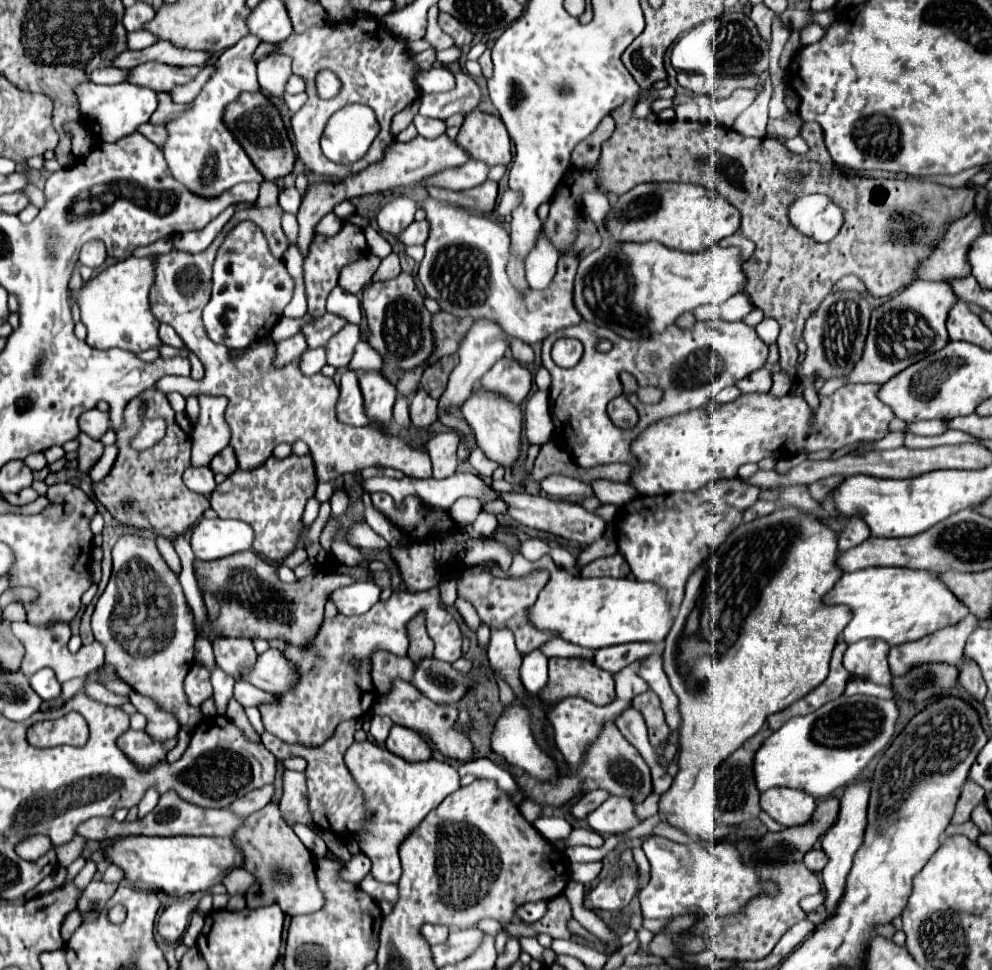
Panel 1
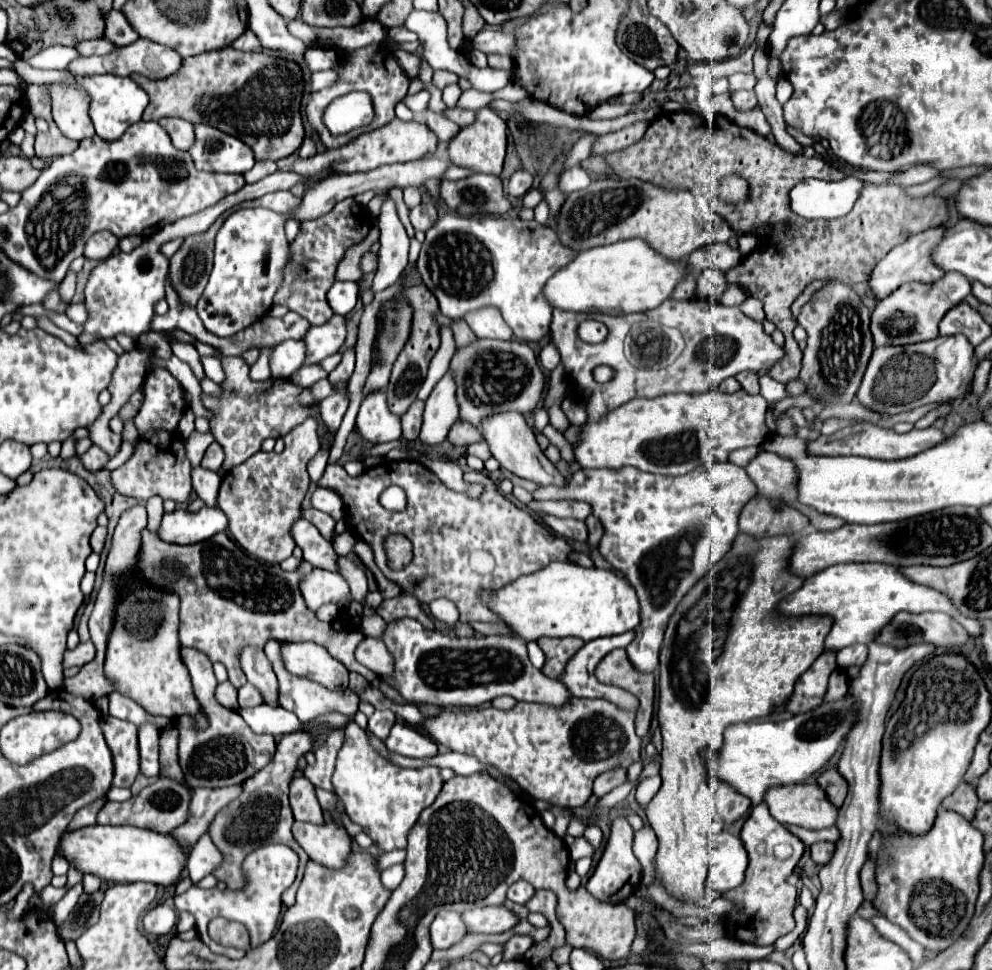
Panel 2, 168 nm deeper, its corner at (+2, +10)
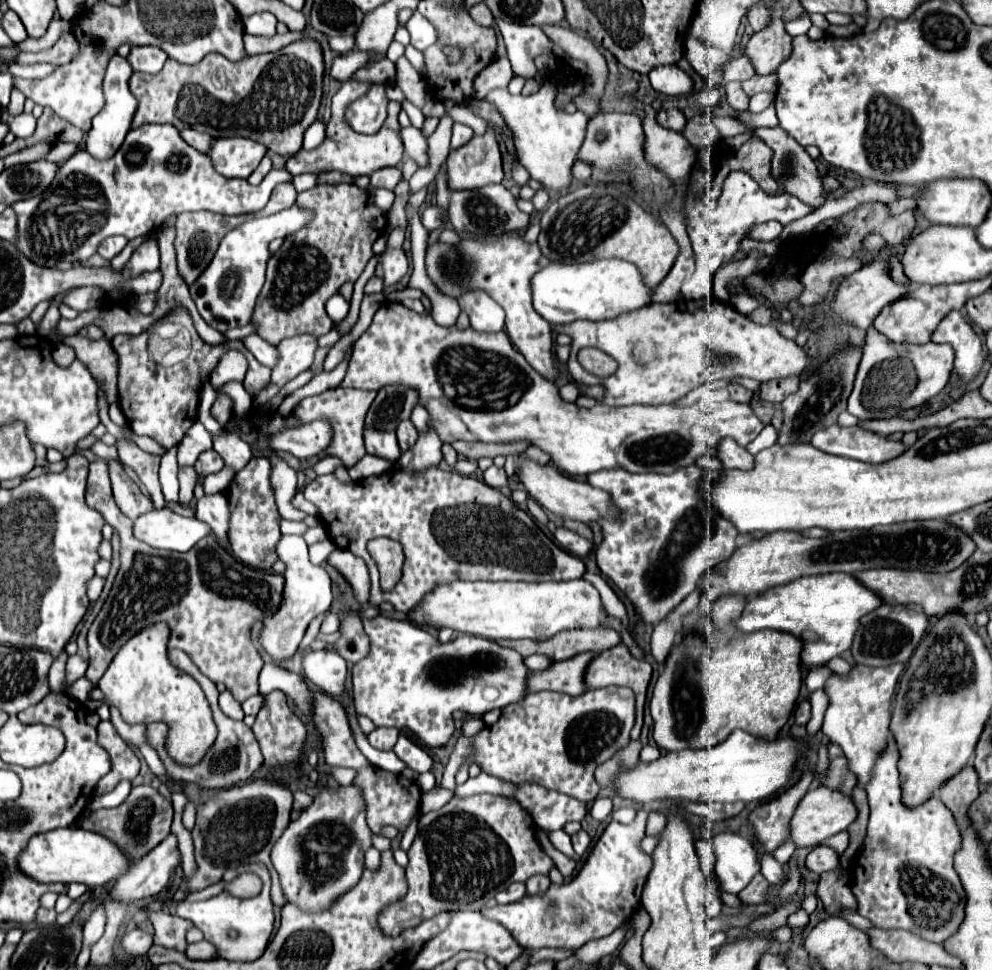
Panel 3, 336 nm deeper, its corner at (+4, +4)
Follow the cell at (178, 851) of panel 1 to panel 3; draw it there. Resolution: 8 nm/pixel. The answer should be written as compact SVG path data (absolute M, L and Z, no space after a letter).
M65 827L33 835L19 853L17 867L37 883L83 883L87 887L99 887L125 875L129 861L109 839L93 831L83 831L81 827Z

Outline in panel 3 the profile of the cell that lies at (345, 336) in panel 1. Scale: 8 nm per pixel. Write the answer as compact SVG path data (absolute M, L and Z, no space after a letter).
M309 335L289 337L277 345L277 351L279 351L279 361L271 371L271 383L257 397L257 403L269 401L269 397L273 397L281 389L281 385L285 385L287 381L309 369L309 365L313 363L313 353L317 351L317 339Z

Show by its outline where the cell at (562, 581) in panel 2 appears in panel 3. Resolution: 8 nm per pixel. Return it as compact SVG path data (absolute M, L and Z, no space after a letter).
M453 581L447 585L437 585L429 591L421 605L413 607L407 617L419 627L433 627L433 629L453 629L455 633L477 635L485 639L535 639L543 641L553 637L557 631L563 629L577 629L577 627L597 627L605 623L609 627L619 629L623 643L637 659L644 659L645 652L635 645L621 623L609 617L599 601L597 589L585 581L547 581L547 583L513 583L513 581Z

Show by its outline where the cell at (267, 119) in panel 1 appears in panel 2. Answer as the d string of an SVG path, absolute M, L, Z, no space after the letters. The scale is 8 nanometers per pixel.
M231 47L219 51L207 51L183 61L179 73L151 81L143 75L131 75L149 95L145 121L157 121L161 117L181 117L191 123L205 123L221 129L243 143L247 143L257 161L279 161L293 155L303 143L301 121L301 97L303 97L303 73L297 63L277 59L277 55L245 53Z

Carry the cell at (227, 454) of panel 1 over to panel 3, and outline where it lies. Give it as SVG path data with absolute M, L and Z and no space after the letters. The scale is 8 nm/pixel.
M213 449L203 451L203 453L199 455L197 463L195 463L197 475L203 475L203 477L207 477L207 475L211 475L211 473L217 473L217 471L221 471L221 469L223 469L223 459L221 459L219 453L213 451Z

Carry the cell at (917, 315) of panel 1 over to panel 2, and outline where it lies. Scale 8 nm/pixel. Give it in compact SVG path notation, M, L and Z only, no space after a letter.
M947 273L943 279L935 283L919 283L911 281L899 287L895 293L887 295L879 301L871 313L871 333L875 347L891 347L891 345L911 345L939 337L939 321L943 315L961 303L971 293L971 283L965 275Z

